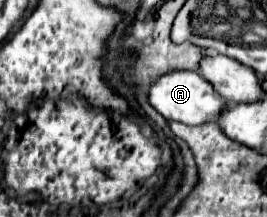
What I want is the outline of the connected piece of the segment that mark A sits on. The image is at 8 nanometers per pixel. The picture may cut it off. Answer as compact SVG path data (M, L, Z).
M172 70L168 74L162 74L148 90L148 102L160 112L166 120L176 120L184 124L202 124L212 122L218 116L218 110L226 104L214 88L196 72L192 70Z

